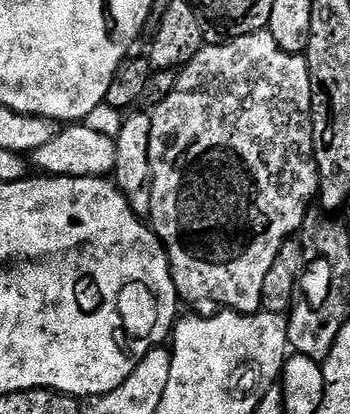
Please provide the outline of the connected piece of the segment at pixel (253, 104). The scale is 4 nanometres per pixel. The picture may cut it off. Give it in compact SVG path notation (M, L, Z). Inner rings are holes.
M236 40L228 42L221 46L207 46L200 49L196 54L195 59L192 62L187 63L178 71L177 77L179 79L175 82L175 87L168 92L163 98L163 103L160 104L156 110L150 111L151 115L151 131L149 132L149 168L151 169L151 181L149 183L151 188L151 213L149 215L149 221L151 226L155 229L155 234L159 237L159 242L163 245L163 250L167 253L167 262L171 265L171 282L175 285L175 290L188 302L191 306L199 312L223 312L219 310L236 310L236 315L239 316L255 316L260 313L263 301L261 300L261 288L265 284L265 275L269 272L269 268L273 268L273 260L277 260L277 256L285 248L286 240L290 234L298 235L302 231L305 223L308 221L309 215L307 215L307 209L310 208L311 202L313 206L313 199L317 194L317 179L315 176L315 168L312 159L308 157L303 150L299 147L299 106L294 102L295 98L295 86L291 83L291 78L287 74L282 74L279 70L274 70L275 62L266 54L263 50L254 50L253 47L247 46L251 44L244 44L242 41Z

